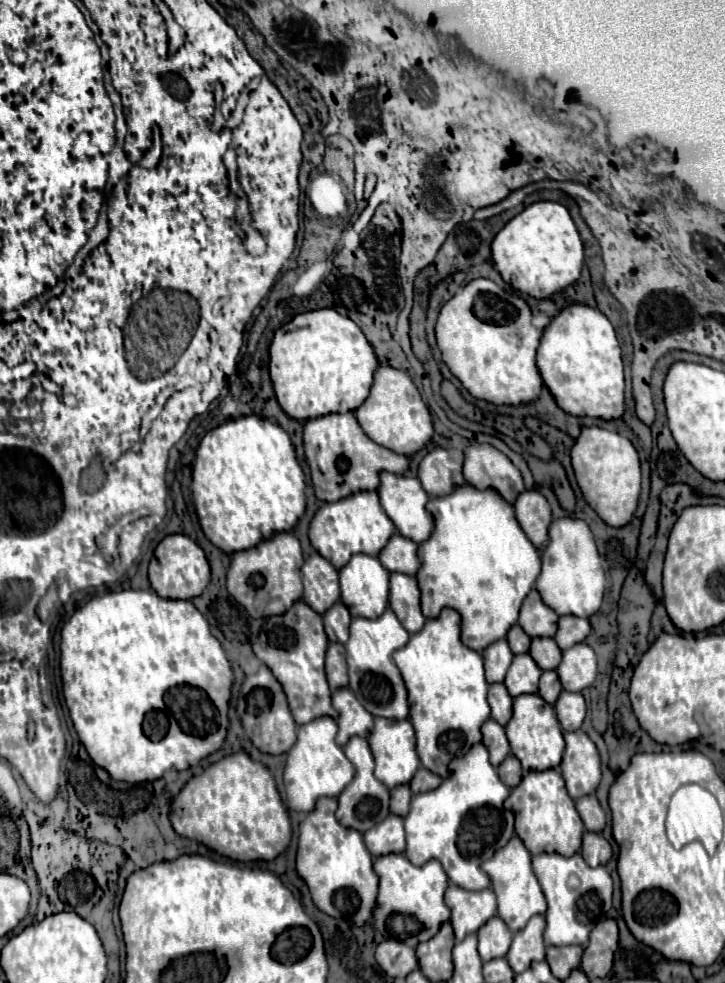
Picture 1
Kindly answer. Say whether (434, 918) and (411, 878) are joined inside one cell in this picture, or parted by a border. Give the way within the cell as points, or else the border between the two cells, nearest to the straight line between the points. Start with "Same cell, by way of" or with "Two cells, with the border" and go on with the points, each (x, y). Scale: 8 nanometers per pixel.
Same cell, by way of (431, 914)

